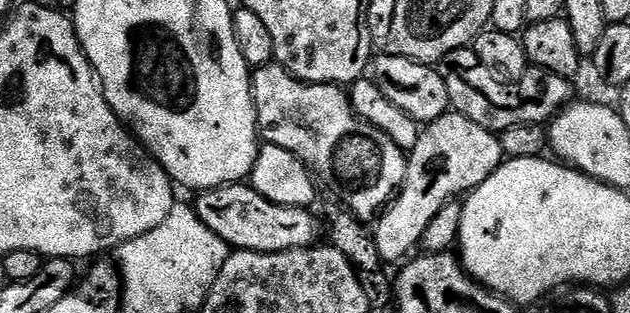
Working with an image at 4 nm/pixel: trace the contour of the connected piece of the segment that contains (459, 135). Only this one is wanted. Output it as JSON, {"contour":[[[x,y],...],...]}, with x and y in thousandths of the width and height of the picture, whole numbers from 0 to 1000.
{"contour":[[[713,358],[678,393],[667,419],[663,460],[648,492],[641,591],[594,722],[597,789],[611,840],[640,840],[656,808],[652,799],[665,789],[670,741],[683,728],[683,703],[689,703],[689,690],[695,690],[695,677],[716,645],[757,607],[802,505],[792,438],[783,419],[765,409],[765,396],[752,396],[752,383],[738,364]]]}

